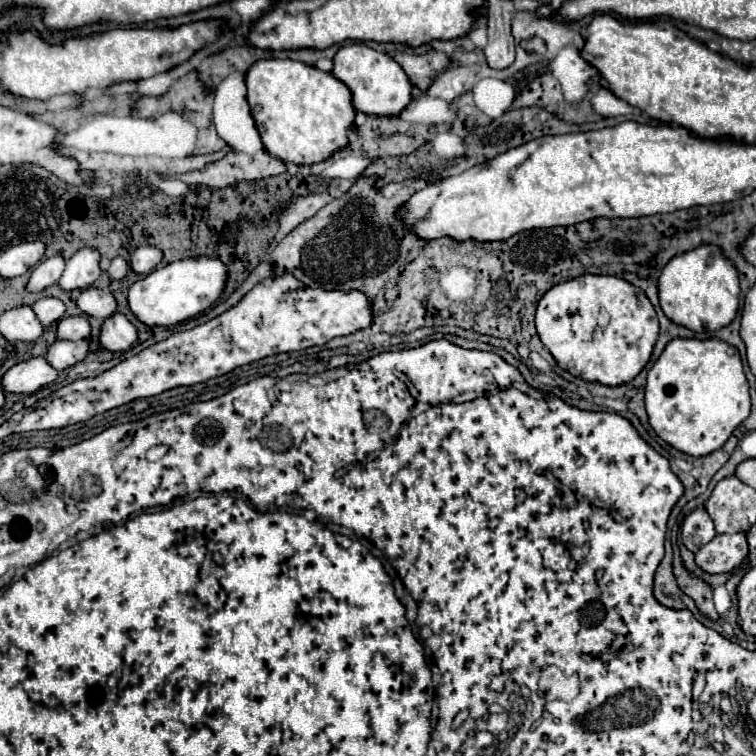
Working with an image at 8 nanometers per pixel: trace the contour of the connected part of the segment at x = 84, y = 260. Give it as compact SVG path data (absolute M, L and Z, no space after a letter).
M82 247L78 253L70 257L66 269L58 281L58 285L66 291L86 289L102 275L100 253L94 247Z

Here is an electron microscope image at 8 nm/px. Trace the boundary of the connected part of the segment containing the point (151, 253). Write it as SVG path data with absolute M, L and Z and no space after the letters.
M142 245L138 247L132 257L130 257L130 267L136 273L150 273L152 269L156 269L156 265L162 261L162 251L158 247L152 245Z

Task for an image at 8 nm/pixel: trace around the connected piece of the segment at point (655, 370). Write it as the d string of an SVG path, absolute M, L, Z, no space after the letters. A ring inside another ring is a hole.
M672 339L648 371L646 411L650 425L654 427L658 437L662 437L678 451L692 457L702 457L720 449L728 441L732 431L750 415L748 381L738 349L722 339Z

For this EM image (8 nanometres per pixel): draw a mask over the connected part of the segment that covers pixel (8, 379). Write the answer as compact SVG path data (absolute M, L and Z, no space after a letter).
M34 357L14 365L4 377L4 391L10 393L36 393L38 389L56 381L58 371L46 361L46 357Z

